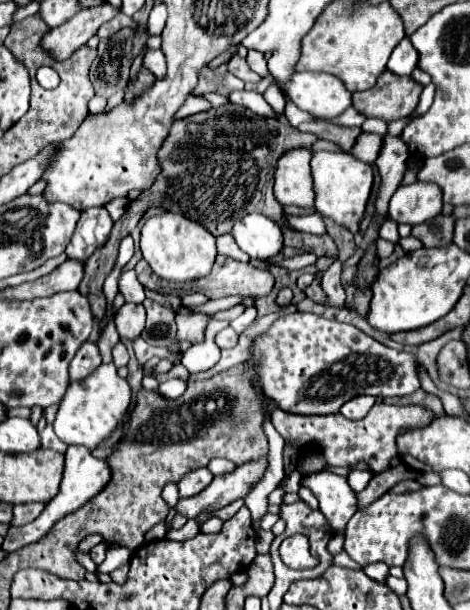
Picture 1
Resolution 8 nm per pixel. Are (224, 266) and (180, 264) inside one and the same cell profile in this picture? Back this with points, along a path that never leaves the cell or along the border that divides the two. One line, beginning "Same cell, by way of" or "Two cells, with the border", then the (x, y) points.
Two cells, with the border (142, 258), (147, 261), (151, 269), (161, 279), (184, 283), (207, 277), (212, 271), (212, 266), (215, 264), (218, 254)

